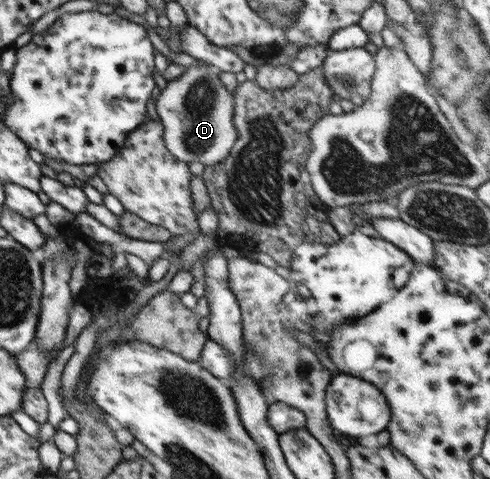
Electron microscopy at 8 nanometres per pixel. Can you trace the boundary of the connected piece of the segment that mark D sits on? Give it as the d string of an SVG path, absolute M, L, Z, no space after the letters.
M202 62L198 67L188 67L176 79L167 82L155 99L160 121L164 126L164 143L168 151L184 163L203 163L211 166L221 162L230 153L238 139L238 132L233 124L234 96L220 79L221 70L210 63Z

